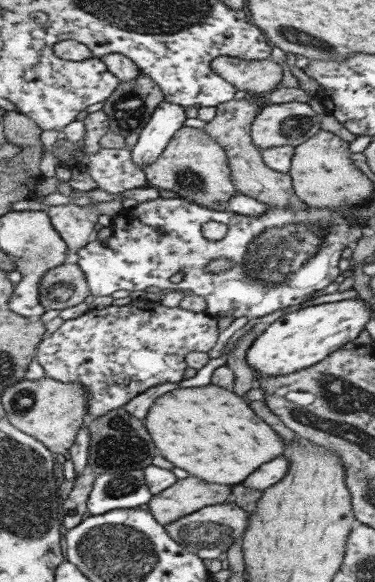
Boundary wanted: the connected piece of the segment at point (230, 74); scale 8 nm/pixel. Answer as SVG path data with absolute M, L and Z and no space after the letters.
M219 56L210 63L212 70L234 89L256 97L265 91L279 87L282 72L279 64L267 58L258 61Z

